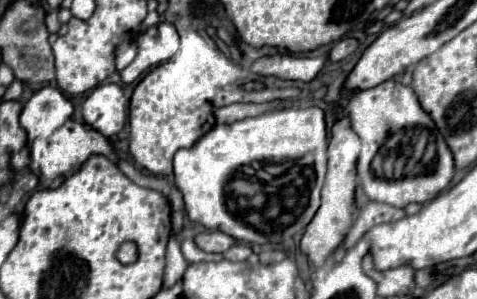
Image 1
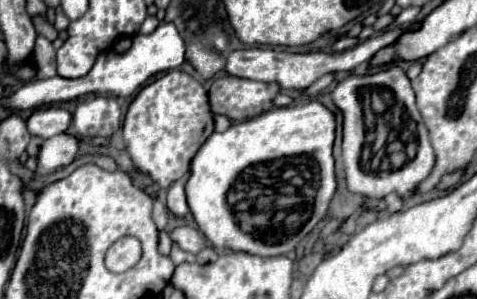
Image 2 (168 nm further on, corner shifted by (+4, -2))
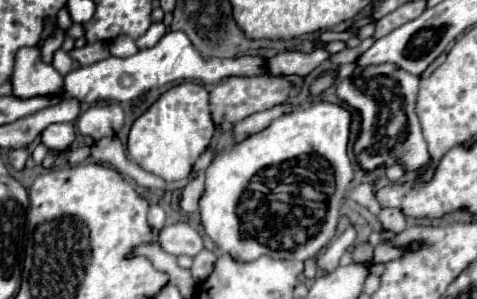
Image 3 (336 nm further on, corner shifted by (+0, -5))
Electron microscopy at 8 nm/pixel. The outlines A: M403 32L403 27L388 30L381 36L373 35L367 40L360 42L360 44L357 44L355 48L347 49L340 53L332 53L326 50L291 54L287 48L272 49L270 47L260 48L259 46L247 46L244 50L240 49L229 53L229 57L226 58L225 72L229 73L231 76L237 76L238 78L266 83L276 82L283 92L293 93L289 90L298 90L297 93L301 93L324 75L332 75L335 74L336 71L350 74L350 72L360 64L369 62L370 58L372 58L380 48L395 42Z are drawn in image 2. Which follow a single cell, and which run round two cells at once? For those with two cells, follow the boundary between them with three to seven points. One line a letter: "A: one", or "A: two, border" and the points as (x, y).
A: one

